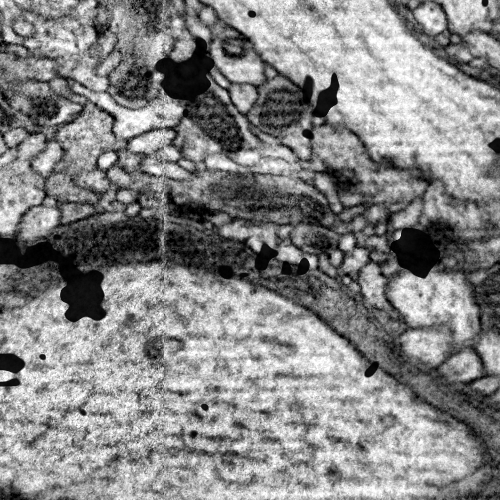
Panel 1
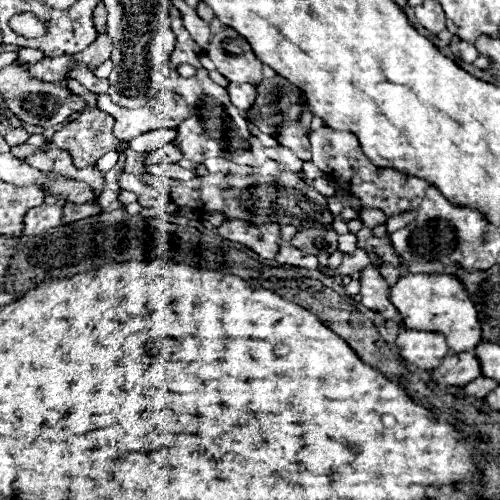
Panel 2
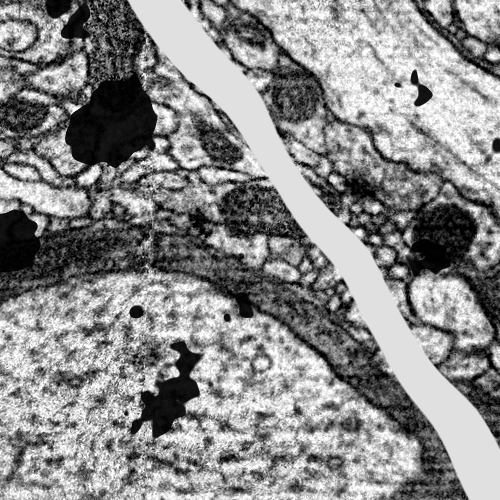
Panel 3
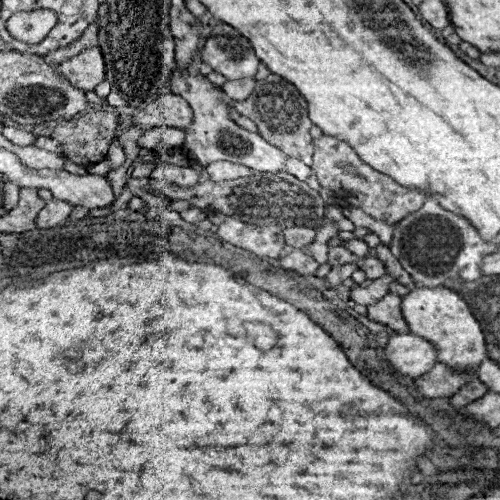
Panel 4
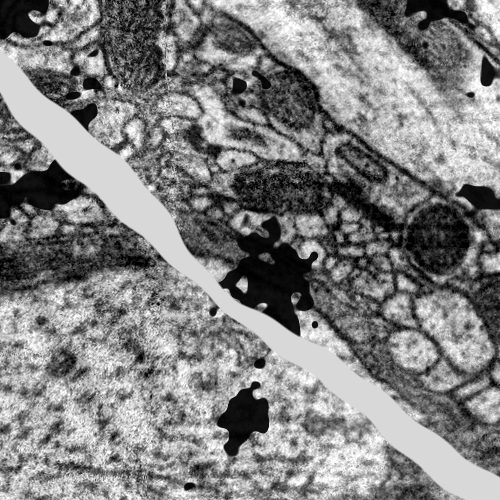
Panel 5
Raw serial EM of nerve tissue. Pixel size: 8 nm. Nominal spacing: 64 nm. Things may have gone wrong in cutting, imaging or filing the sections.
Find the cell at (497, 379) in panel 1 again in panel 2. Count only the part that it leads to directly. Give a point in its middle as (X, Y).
(479, 389)

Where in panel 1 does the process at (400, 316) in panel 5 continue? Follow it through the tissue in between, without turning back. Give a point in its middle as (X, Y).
(372, 282)

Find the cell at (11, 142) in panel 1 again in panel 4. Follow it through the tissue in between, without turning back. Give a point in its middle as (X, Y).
(20, 138)

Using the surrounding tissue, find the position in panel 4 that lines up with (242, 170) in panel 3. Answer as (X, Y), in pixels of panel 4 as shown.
(252, 164)

